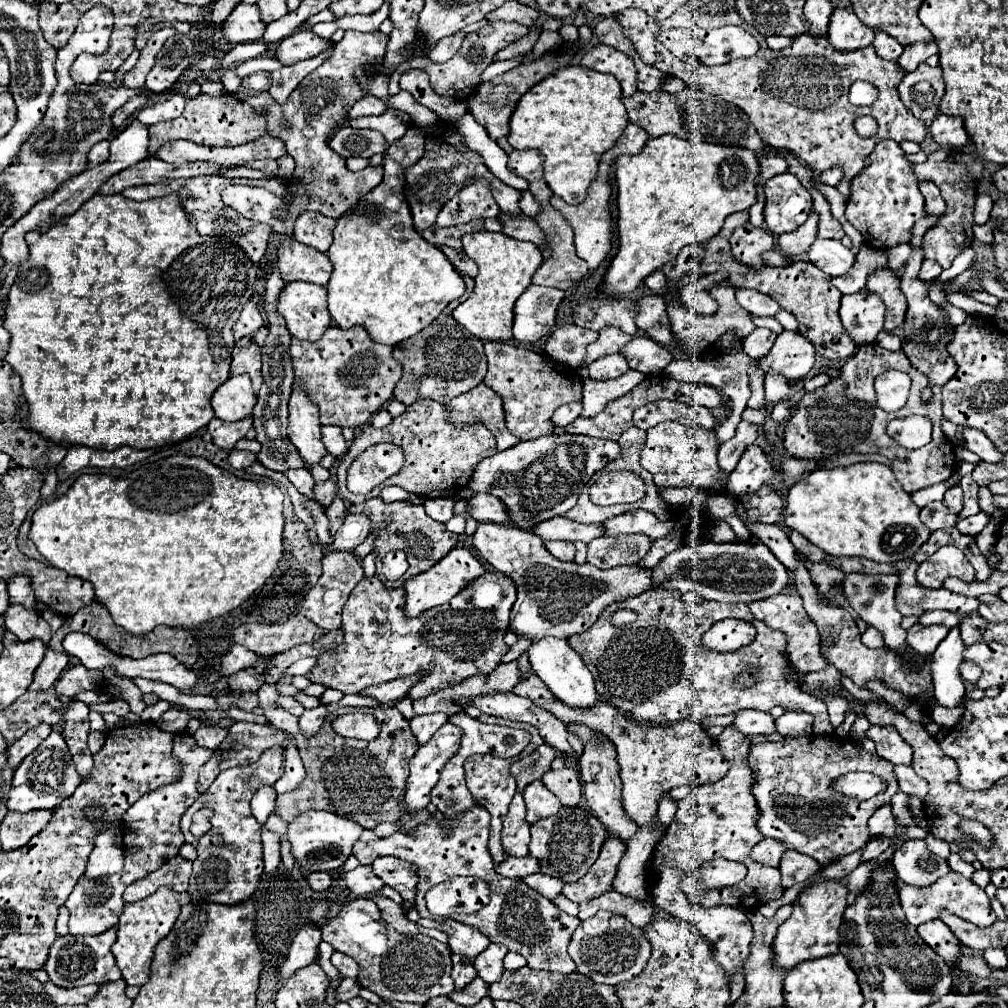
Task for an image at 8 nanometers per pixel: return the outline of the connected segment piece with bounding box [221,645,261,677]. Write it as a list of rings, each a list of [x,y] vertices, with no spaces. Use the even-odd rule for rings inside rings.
[[[233,645],[233,649],[223,657],[223,665],[221,665],[221,673],[223,675],[233,675],[245,667],[253,667],[261,657],[257,653],[251,653],[249,649],[245,649],[243,645]]]

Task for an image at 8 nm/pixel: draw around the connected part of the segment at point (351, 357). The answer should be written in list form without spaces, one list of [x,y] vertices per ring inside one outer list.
[[[329,327],[315,343],[293,339],[291,357],[295,381],[301,381],[307,387],[307,395],[319,405],[321,425],[351,429],[369,423],[369,417],[391,399],[403,369],[399,361],[393,359],[391,347],[371,341],[363,327]]]

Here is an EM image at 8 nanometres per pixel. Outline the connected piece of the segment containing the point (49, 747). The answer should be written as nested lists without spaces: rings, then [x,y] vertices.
[[[53,731],[39,745],[39,749],[35,749],[35,753],[27,755],[21,761],[19,769],[15,769],[13,785],[11,785],[9,799],[7,799],[7,809],[17,811],[17,813],[29,813],[35,809],[55,809],[55,807],[59,807],[59,803],[63,799],[71,797],[71,793],[79,787],[81,781],[83,781],[83,777],[79,777],[61,733]]]

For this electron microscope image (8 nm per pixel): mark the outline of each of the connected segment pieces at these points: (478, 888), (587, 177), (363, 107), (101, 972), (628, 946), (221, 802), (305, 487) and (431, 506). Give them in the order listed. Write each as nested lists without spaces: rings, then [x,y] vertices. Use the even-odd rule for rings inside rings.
[[[453,877],[427,891],[425,899],[427,909],[439,917],[475,913],[489,903],[489,887],[477,877]]]
[[[569,65],[557,69],[521,97],[511,117],[509,145],[539,151],[545,157],[545,181],[551,191],[563,201],[579,205],[597,177],[601,155],[615,145],[627,123],[619,81],[581,65]]]
[[[361,97],[349,111],[349,119],[355,119],[355,117],[363,117],[363,115],[383,115],[387,111],[387,103],[381,101],[381,99],[375,99],[375,97]]]
[[[115,927],[95,935],[95,937],[83,937],[83,935],[63,935],[57,937],[57,941],[51,945],[49,949],[49,959],[45,963],[45,971],[51,979],[53,985],[59,985],[63,989],[73,989],[73,987],[81,987],[81,985],[89,985],[89,983],[111,983],[121,979],[121,971],[113,959],[111,953],[111,945],[115,943]]]
[[[599,911],[593,917],[583,919],[579,923],[567,951],[575,961],[579,973],[591,977],[595,983],[619,985],[623,981],[631,981],[643,971],[647,959],[651,957],[651,943],[647,941],[643,931],[631,925],[625,917]]]
[[[275,745],[267,749],[259,761],[247,765],[247,767],[233,767],[217,775],[213,785],[207,793],[197,797],[197,801],[185,811],[181,819],[181,831],[185,835],[185,841],[191,843],[197,849],[197,861],[193,863],[193,875],[189,881],[189,893],[193,899],[199,901],[211,901],[211,903],[223,903],[223,905],[237,905],[241,901],[247,901],[253,891],[259,885],[261,873],[263,873],[263,847],[261,847],[261,827],[257,819],[251,815],[249,801],[255,795],[255,791],[263,785],[273,785],[283,775],[283,745]],[[199,809],[213,809],[215,815],[211,819],[213,829],[199,841],[191,835],[191,817]],[[209,835],[221,835],[223,845],[217,847],[211,843]]]
[[[291,469],[291,471],[287,471],[285,475],[287,475],[287,479],[295,485],[295,489],[297,489],[301,495],[305,495],[305,497],[309,497],[309,499],[315,501],[315,497],[313,497],[315,481],[313,481],[309,469]]]
[[[425,499],[423,501],[423,509],[429,517],[437,519],[439,523],[447,523],[453,517],[453,505],[455,499]]]

